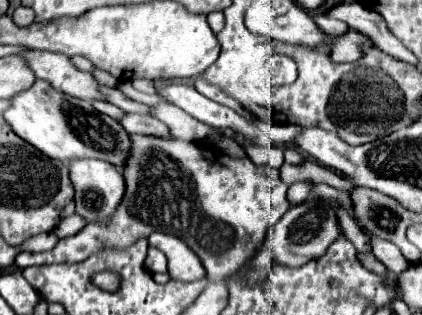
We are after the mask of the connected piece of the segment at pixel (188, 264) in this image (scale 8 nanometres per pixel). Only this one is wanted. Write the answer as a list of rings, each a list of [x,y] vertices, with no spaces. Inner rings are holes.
[[[154,232],[148,236],[148,244],[152,248],[162,250],[168,258],[168,274],[172,280],[194,282],[204,278],[204,266],[198,256],[176,236]]]

